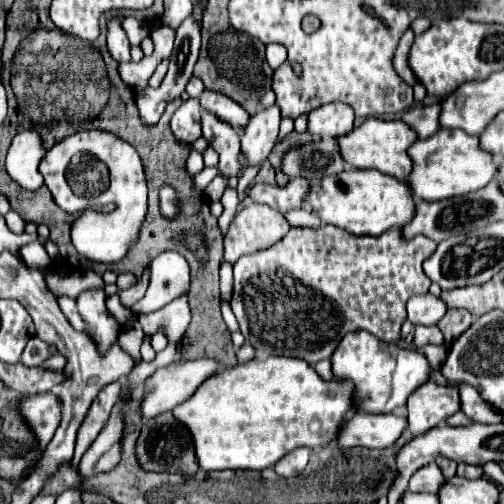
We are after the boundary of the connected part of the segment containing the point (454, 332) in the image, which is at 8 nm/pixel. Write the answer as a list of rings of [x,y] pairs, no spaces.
[[[450,308],[446,312],[446,316],[438,322],[438,328],[442,330],[446,344],[452,344],[462,332],[466,332],[472,324],[472,316],[468,310],[458,310],[458,308]]]

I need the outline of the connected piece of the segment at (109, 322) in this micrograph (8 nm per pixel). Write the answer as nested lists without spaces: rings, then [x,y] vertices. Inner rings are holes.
[[[84,290],[76,302],[78,302],[78,312],[82,320],[90,326],[92,338],[98,342],[100,350],[106,350],[110,344],[118,340],[118,322],[110,316],[104,304],[104,290]]]

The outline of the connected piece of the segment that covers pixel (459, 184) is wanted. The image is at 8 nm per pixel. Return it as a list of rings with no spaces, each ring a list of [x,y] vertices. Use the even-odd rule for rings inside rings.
[[[438,130],[426,140],[416,140],[408,148],[412,156],[412,174],[408,174],[406,184],[412,190],[414,200],[444,200],[454,196],[464,196],[486,186],[498,170],[494,156],[478,148],[478,136],[468,136],[462,130]]]

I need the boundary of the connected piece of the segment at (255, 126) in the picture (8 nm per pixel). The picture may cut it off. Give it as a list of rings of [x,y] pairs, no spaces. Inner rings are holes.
[[[276,106],[256,112],[250,118],[250,122],[242,134],[242,152],[250,166],[262,164],[268,158],[268,154],[278,138],[280,120],[282,120],[282,114],[280,114],[280,108],[276,108]]]

